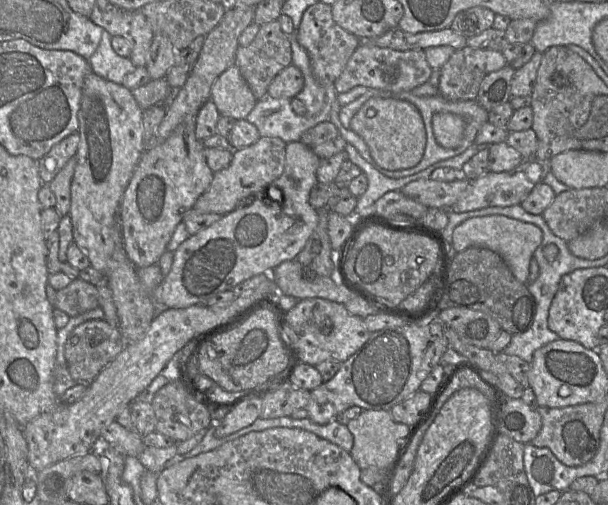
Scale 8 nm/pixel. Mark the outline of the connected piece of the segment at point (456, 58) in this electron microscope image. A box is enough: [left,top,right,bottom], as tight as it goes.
[438,45,506,100]

